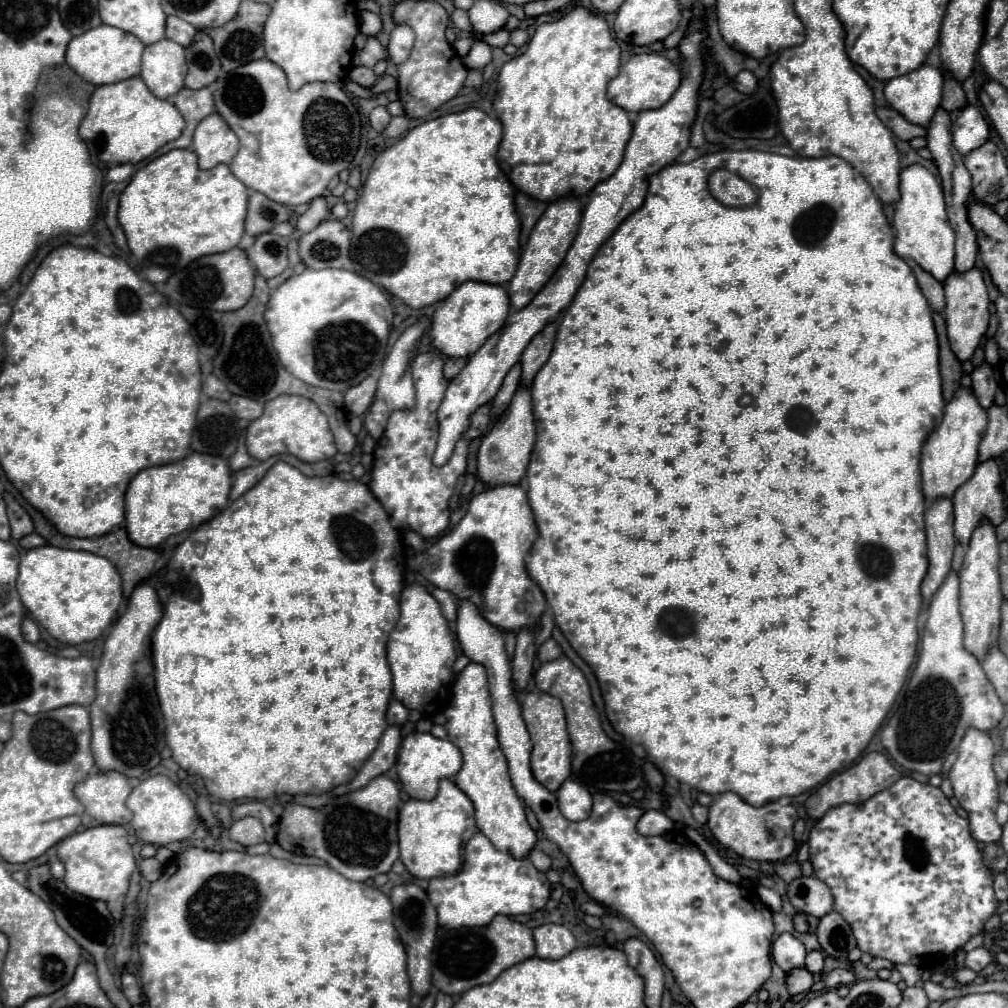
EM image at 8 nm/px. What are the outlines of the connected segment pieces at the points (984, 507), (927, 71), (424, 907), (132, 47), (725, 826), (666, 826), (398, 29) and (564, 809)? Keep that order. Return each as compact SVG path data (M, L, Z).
M987 459L987 461L977 463L973 477L955 491L955 495L953 495L953 507L955 507L955 537L963 545L969 543L971 533L981 523L981 517L987 517L993 525L999 525L1005 519L1003 487L1001 487L999 465L997 465L995 459Z
M921 65L919 69L893 77L885 83L885 99L907 121L927 127L935 107L941 105L943 73L937 67Z
M403 883L391 889L391 903L395 907L395 929L401 933L403 945L407 949L407 973L411 979L411 987L419 995L427 995L431 989L431 951L435 945L437 933L437 915L435 907L431 905L427 893L415 883Z
M99 25L71 39L67 47L67 65L93 85L117 83L117 81L125 81L125 79L139 75L143 49L145 45L135 35L121 31L117 27L111 27L111 25Z
M721 793L709 805L709 831L711 835L727 849L733 849L737 855L755 861L783 861L795 851L793 841L793 823L797 821L797 809L793 805L779 805L777 801L763 807L753 807L737 793Z
M647 811L637 823L641 835L665 835L671 829L675 829L675 823L663 811Z
M395 25L395 29L391 31L389 45L387 45L389 59L391 59L395 65L407 61L409 51L411 51L411 47L413 47L413 39L415 39L415 33L411 31L411 27L407 27L407 25Z
M567 779L563 783L563 787L559 787L557 801L559 801L561 813L569 821L583 821L591 815L591 807L593 807L591 793L583 785L579 785L571 779Z

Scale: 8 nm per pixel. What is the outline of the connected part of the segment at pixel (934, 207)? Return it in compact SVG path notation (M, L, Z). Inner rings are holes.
M909 165L901 171L899 183L899 201L895 203L895 217L892 229L895 237L895 253L903 259L913 259L925 271L931 271L937 281L943 281L947 271L953 271L955 259L955 231L949 225L943 189L937 177L923 165Z

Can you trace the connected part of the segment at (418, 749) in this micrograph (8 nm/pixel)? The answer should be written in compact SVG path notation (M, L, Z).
M409 733L399 749L397 773L401 787L413 799L433 799L437 795L439 781L445 777L455 777L461 767L461 751L449 741L433 737L431 733Z

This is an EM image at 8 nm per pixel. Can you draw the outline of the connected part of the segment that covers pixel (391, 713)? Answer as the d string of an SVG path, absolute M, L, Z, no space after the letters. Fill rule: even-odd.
M391 699L389 709L387 709L387 721L389 721L389 725L403 725L407 721L407 715L409 715L409 709L401 701Z

